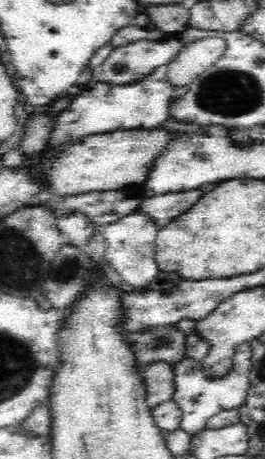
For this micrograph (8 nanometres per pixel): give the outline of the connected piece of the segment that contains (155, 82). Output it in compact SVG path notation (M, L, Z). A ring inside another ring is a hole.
M168 65L154 67L147 77L141 77L141 79L137 79L137 81L127 83L126 85L90 80L80 88L79 94L71 99L68 107L55 116L55 129L51 133L48 145L60 146L61 144L66 144L91 134L102 134L117 130L155 128L169 118L168 113L172 103L171 99L175 100L175 98L177 99L189 90L190 85L177 86L170 82Z

